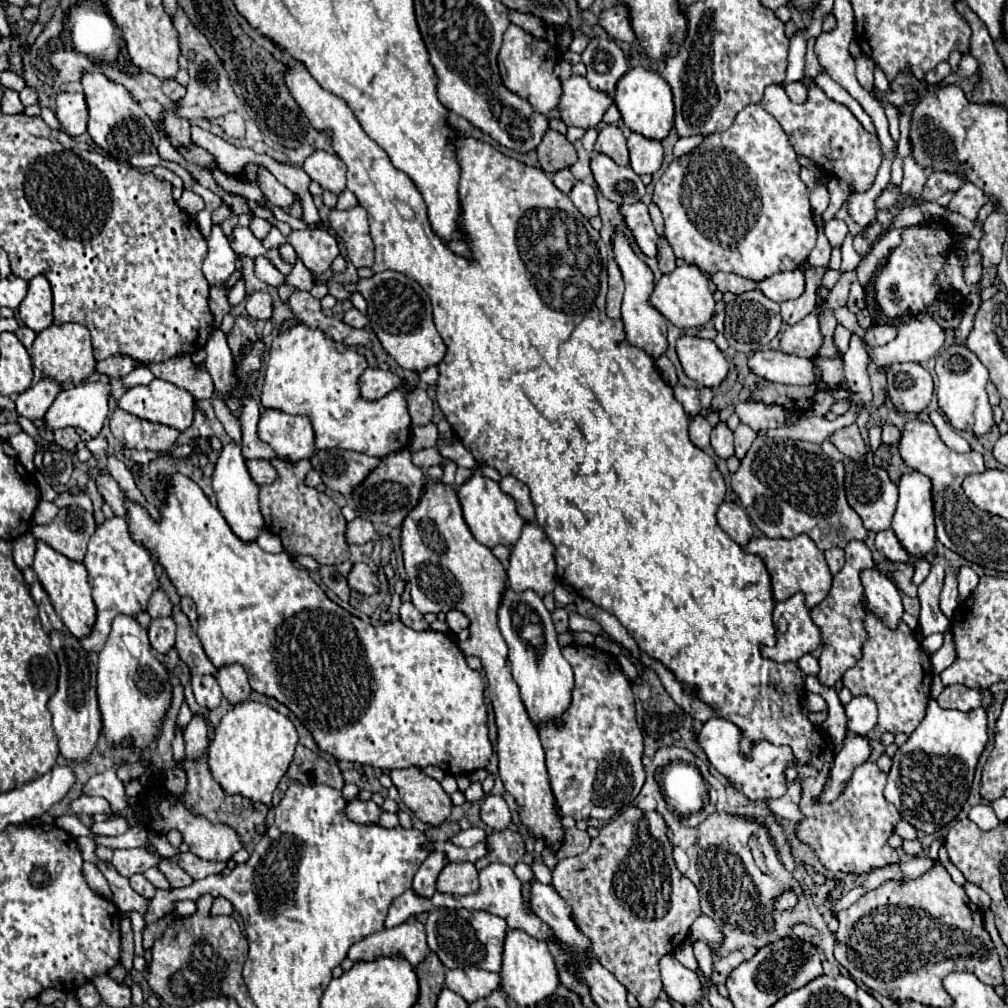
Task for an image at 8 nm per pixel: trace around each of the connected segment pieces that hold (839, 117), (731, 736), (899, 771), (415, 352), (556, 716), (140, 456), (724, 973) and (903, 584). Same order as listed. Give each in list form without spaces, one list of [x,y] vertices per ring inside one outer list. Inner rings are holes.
[[[773,84],[765,88],[761,106],[777,118],[781,128],[787,132],[795,152],[813,160],[825,176],[841,178],[849,184],[851,190],[857,192],[865,192],[869,190],[869,186],[873,186],[875,174],[881,166],[879,140],[861,126],[861,122],[845,104],[827,98],[817,84],[809,86],[807,100],[803,104],[795,104],[785,94],[783,86]]]
[[[713,716],[707,720],[699,732],[699,744],[705,750],[711,766],[715,766],[739,792],[743,792],[753,802],[765,802],[781,798],[787,792],[785,770],[793,766],[797,760],[793,758],[793,750],[789,746],[773,746],[771,742],[753,742],[751,752],[743,756],[741,752],[741,730],[733,722]]]
[[[931,700],[925,718],[893,756],[893,766],[887,774],[885,798],[897,806],[901,818],[913,828],[927,834],[941,830],[961,812],[963,804],[967,802],[975,766],[985,750],[985,744],[987,716],[983,708],[969,712],[941,710],[941,706]]]
[[[385,270],[373,274],[371,278],[359,278],[349,286],[349,290],[357,290],[367,300],[369,324],[383,348],[401,368],[421,372],[427,366],[435,366],[443,360],[445,344],[433,324],[429,296],[415,280],[401,272]]]
[[[507,588],[505,598],[499,608],[499,628],[501,634],[509,646],[509,662],[513,670],[513,678],[519,684],[521,690],[521,700],[527,708],[527,714],[535,726],[543,726],[547,722],[553,722],[555,726],[561,726],[561,714],[569,708],[571,702],[571,692],[573,692],[573,670],[569,662],[561,654],[561,646],[557,642],[557,632],[553,628],[551,614],[543,606],[543,600],[527,590],[523,594],[513,592]],[[519,604],[525,604],[531,610],[531,620],[529,622],[529,632],[531,636],[537,636],[535,640],[523,640],[521,630],[525,626],[525,618],[517,614]]]
[[[121,448],[121,452],[119,452],[121,456],[125,456],[125,458],[131,458],[133,462],[137,462],[137,464],[145,464],[147,460],[155,460],[159,454],[155,454],[155,452],[149,452],[149,450],[145,450],[145,452],[139,452],[139,450],[129,450],[129,448]]]
[[[735,950],[733,954],[729,954],[725,958],[715,959],[712,974],[713,982],[715,984],[725,984],[727,976],[731,974],[731,970],[737,968],[743,960],[745,960],[745,956],[741,954],[741,950]]]
[[[883,562],[883,564],[877,564],[877,568],[883,572],[883,574],[893,574],[893,578],[899,582],[899,588],[907,594],[907,596],[917,596],[917,586],[911,582],[911,576],[913,576],[913,570],[911,566],[907,564],[901,564],[901,562]]]

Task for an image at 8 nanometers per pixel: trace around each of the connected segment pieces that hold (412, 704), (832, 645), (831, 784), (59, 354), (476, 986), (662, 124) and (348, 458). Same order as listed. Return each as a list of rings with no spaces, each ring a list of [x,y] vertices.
[[[175,474],[169,478],[169,498],[165,502],[165,506],[159,510],[163,516],[163,522],[157,524],[149,512],[145,508],[141,508],[135,502],[125,502],[127,506],[127,522],[129,522],[129,530],[133,532],[133,538],[143,544],[145,548],[151,548],[157,552],[159,564],[167,570],[171,582],[175,584],[179,594],[187,594],[195,600],[197,604],[197,636],[203,644],[203,650],[207,654],[207,658],[217,666],[229,666],[229,664],[241,664],[249,676],[249,684],[255,692],[265,694],[275,698],[277,702],[285,704],[297,718],[299,722],[311,732],[313,740],[317,742],[319,750],[329,752],[335,760],[345,760],[345,762],[359,762],[359,764],[369,764],[381,770],[393,770],[393,768],[409,768],[409,766],[439,766],[443,772],[459,776],[459,774],[467,774],[467,772],[475,772],[479,768],[485,768],[491,754],[493,754],[493,746],[489,742],[487,736],[487,710],[485,710],[485,702],[483,702],[483,690],[485,690],[485,682],[483,676],[477,670],[471,670],[465,662],[463,652],[457,648],[457,644],[441,634],[433,630],[415,631],[395,620],[389,624],[381,624],[381,626],[371,626],[369,622],[353,616],[351,612],[347,612],[345,608],[341,608],[339,604],[335,604],[333,600],[329,600],[325,596],[325,592],[321,590],[321,586],[309,576],[309,572],[305,568],[299,568],[293,564],[293,560],[287,554],[269,554],[265,550],[261,550],[257,546],[257,542],[245,544],[241,542],[233,530],[227,526],[225,518],[221,516],[221,512],[211,506],[211,502],[207,500],[207,496],[203,494],[203,490],[189,480],[183,474]]]
[[[849,540],[845,546],[845,566],[833,576],[833,586],[825,596],[825,600],[811,610],[811,620],[821,630],[821,638],[825,644],[823,654],[819,658],[819,674],[817,674],[823,686],[835,686],[835,682],[841,680],[845,670],[853,668],[861,658],[861,644],[867,640],[867,632],[863,628],[867,606],[859,572],[863,568],[873,568],[873,566],[875,562],[871,558],[871,550],[867,548],[867,544],[861,540]]]
[[[863,736],[845,738],[843,748],[835,756],[833,766],[829,770],[829,782],[825,782],[825,790],[821,792],[821,802],[837,800],[837,794],[841,794],[841,790],[845,790],[845,782],[849,782],[849,774],[853,774],[853,770],[869,758],[869,752],[871,748],[867,738]]]
[[[81,324],[49,326],[47,330],[39,332],[33,342],[33,348],[31,348],[31,358],[33,358],[33,366],[39,368],[43,372],[43,376],[55,378],[59,384],[63,384],[63,382],[79,384],[95,372],[91,334]]]
[[[463,968],[463,970],[447,970],[447,988],[455,994],[463,996],[469,1004],[479,998],[487,998],[493,990],[499,988],[499,974],[481,970],[481,968]]]
[[[641,66],[629,68],[617,82],[615,106],[619,108],[623,122],[645,138],[663,140],[673,128],[673,96],[669,84],[653,70],[645,70]]]
[[[319,450],[311,458],[311,466],[313,470],[317,468],[323,484],[343,496],[351,496],[353,490],[369,476],[369,470],[377,468],[377,462],[381,460],[349,450]]]

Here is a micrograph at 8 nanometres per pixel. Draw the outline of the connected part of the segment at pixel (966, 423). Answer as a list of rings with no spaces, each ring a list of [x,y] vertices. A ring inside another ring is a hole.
[[[947,346],[935,362],[935,374],[937,374],[937,398],[939,408],[943,410],[945,418],[951,422],[955,430],[967,430],[977,436],[985,434],[993,426],[993,412],[991,404],[987,400],[985,386],[989,382],[989,372],[981,364],[981,360],[967,348],[967,346]]]

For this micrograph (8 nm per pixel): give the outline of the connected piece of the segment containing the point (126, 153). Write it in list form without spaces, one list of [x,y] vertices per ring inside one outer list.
[[[97,72],[83,74],[81,82],[83,82],[87,106],[89,106],[87,132],[93,138],[93,142],[99,148],[103,148],[107,154],[117,158],[119,162],[127,162],[135,168],[153,168],[153,166],[161,164],[161,158],[157,154],[159,132],[157,132],[153,120],[131,98],[131,94],[121,84],[115,84]]]

